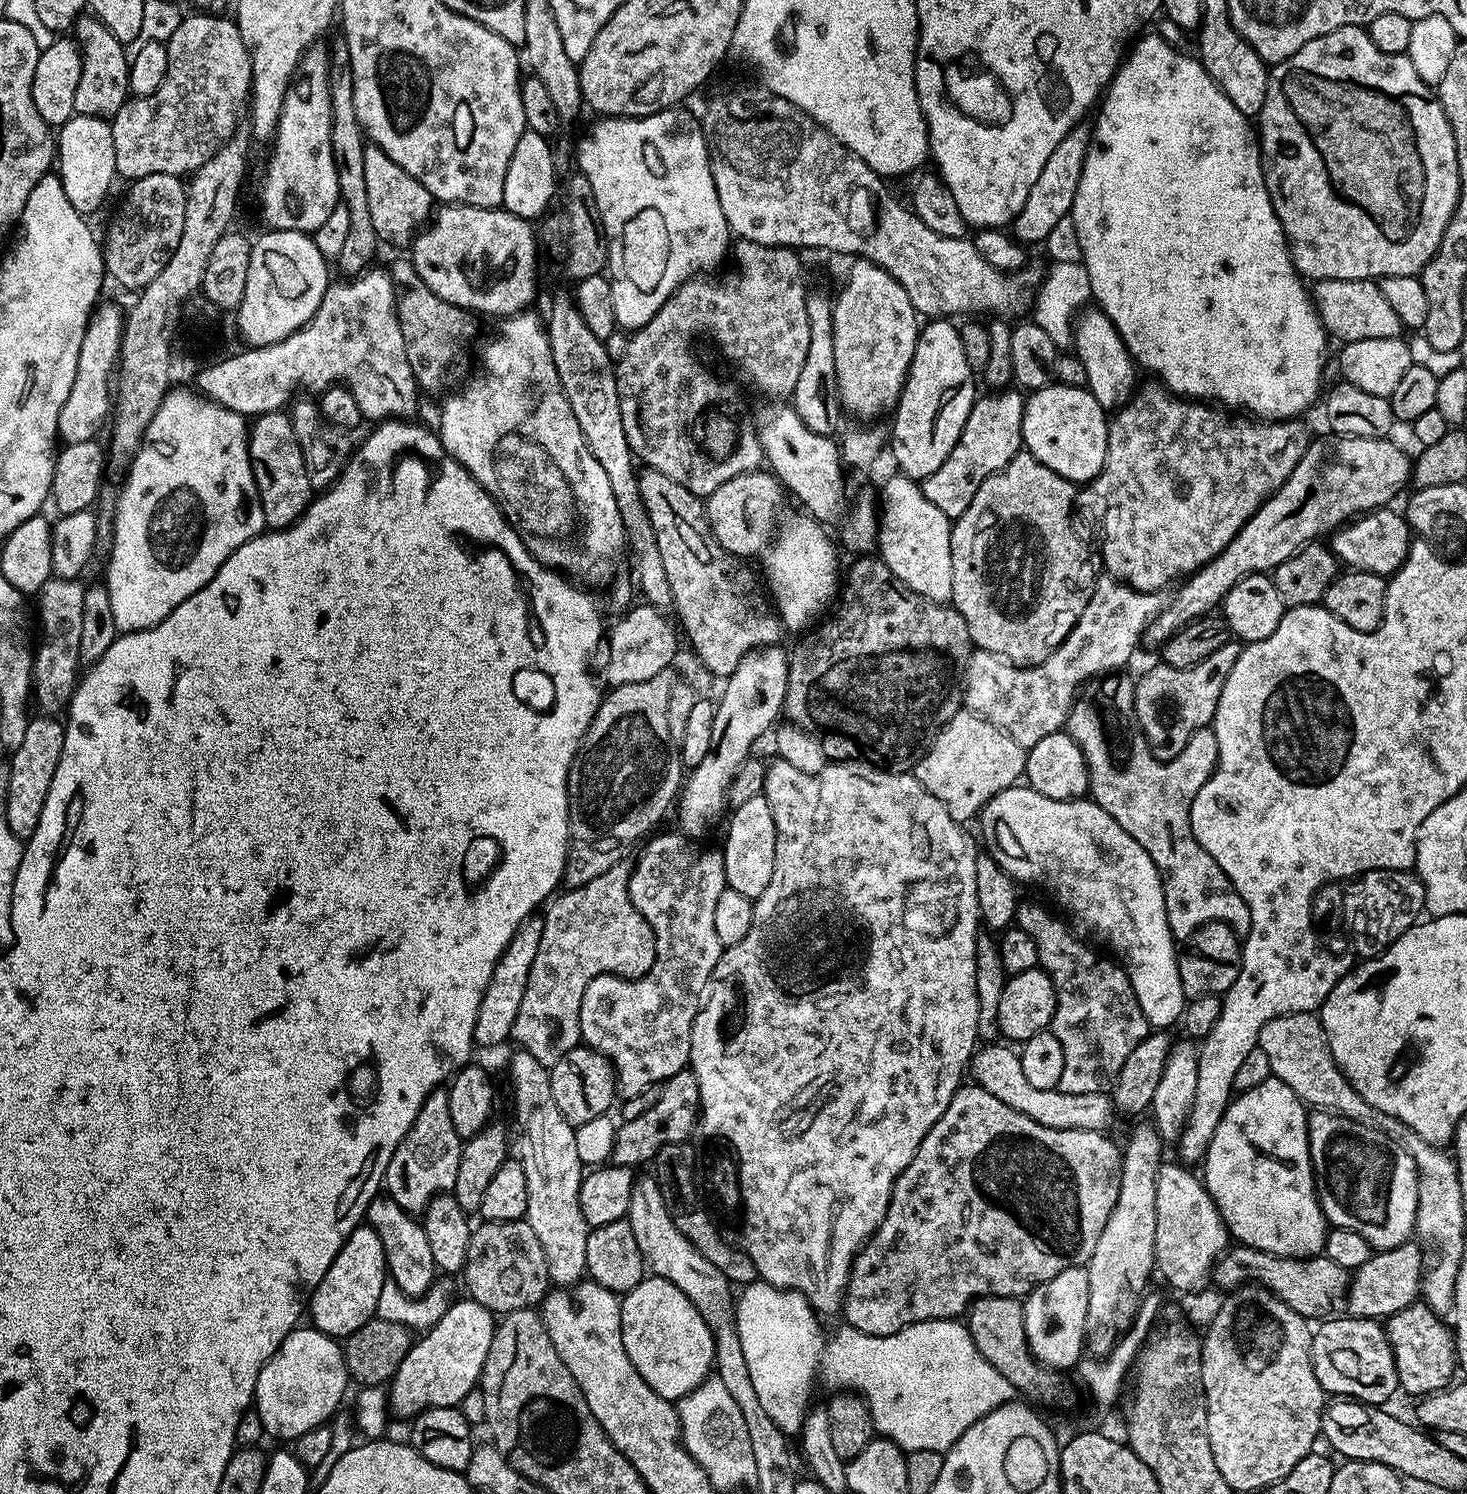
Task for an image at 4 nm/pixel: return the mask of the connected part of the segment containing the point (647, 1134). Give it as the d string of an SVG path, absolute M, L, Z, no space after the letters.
M691 1070L674 1074L655 1093L651 1108L638 1114L638 1118L625 1120L617 1127L611 1163L622 1168L635 1169L636 1164L644 1164L647 1160L648 1163L655 1161L656 1151L662 1146L682 1144L689 1139L688 1135L697 1127L699 1114L698 1078Z

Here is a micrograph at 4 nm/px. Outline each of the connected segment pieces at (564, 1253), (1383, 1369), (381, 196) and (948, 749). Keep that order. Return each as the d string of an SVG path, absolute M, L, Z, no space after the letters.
M516 1050L508 1064L508 1076L512 1079L512 1100L516 1103L516 1124L520 1127L518 1159L526 1174L526 1219L530 1230L538 1234L538 1242L542 1242L549 1281L556 1286L575 1286L580 1283L588 1267L586 1242L590 1231L586 1218L582 1218L580 1205L580 1184L586 1175L586 1165L578 1156L576 1128L554 1103L554 1090L550 1090L552 1073L546 1065L535 1060L530 1053Z
M1341 1315L1341 1320L1328 1318L1312 1334L1312 1365L1318 1382L1325 1393L1336 1398L1351 1398L1362 1404L1387 1405L1387 1400L1398 1392L1400 1383L1392 1357L1392 1347L1388 1344L1388 1333L1380 1320L1367 1320L1361 1316Z
M365 143L362 159L366 165L366 199L370 205L370 218L374 222L374 230L378 238L385 245L387 243L411 245L416 233L427 225L433 215L434 201L430 190L426 190L426 186L418 182L418 178L406 174L406 170L402 170L402 166L398 166L398 162L394 162L394 158L390 158L376 144Z
M961 710L946 722L946 726L936 735L936 740L928 748L928 753L921 756L916 762L914 775L916 781L921 784L934 798L938 798L948 807L950 818L957 822L965 822L971 818L979 817L981 808L990 802L1002 790L1013 787L1016 779L1024 776L1024 767L1028 753L1010 734L1006 734L998 726L994 726L989 720L984 720L976 713Z

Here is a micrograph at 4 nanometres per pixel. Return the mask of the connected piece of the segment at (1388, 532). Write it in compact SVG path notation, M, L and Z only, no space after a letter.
M1385 506L1374 512L1363 513L1331 533L1330 547L1337 561L1357 572L1373 572L1385 578L1399 570L1414 536L1403 515L1399 511L1391 512L1392 510Z

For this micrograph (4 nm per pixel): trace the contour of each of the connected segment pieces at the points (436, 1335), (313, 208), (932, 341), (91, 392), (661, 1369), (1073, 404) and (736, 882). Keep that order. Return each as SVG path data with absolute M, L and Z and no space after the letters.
M463 1298L457 1302L449 1303L446 1314L431 1328L423 1333L424 1336L413 1343L412 1348L402 1358L398 1370L392 1375L387 1385L387 1407L391 1415L408 1416L415 1418L428 1408L454 1408L463 1405L463 1400L471 1392L477 1391L480 1383L480 1375L486 1362L486 1354L490 1354L490 1342L496 1333L497 1317L486 1306L482 1306L477 1300Z
M313 44L300 59L270 141L272 153L260 180L260 216L274 232L315 234L340 203L338 170L330 148L330 52L322 45Z
M948 318L929 319L921 327L908 381L900 392L895 415L891 417L890 452L892 448L892 456L900 467L897 469L903 475L919 482L946 462L946 454L954 450L962 426L966 426L966 418L978 399L975 379L977 377L962 350L959 327Z
M105 302L97 303L93 308L91 316L88 317L88 325L86 326L86 334L82 334L82 350L78 350L78 370L74 374L74 386L70 386L70 398L66 398L66 403L62 406L62 414L58 414L58 436L64 444L73 444L74 442L86 442L87 440L96 440L99 437L100 427L107 425L110 420L110 413L114 408L114 400L110 395L110 386L108 390L108 379L113 379L114 369L117 367L118 359L120 356L120 342L122 334L124 333L124 321L126 319L123 311L119 312L112 304L104 304Z
M645 1275L620 1302L622 1314L622 1346L634 1362L634 1370L662 1398L678 1402L708 1379L716 1359L716 1340L702 1314L670 1282L661 1276Z
M1059 382L1048 384L1045 388L1037 388L1025 399L1024 417L1022 418L1023 447L1042 466L1054 470L1062 478L1071 480L1077 486L1083 486L1087 480L1095 481L1104 468L1104 459L1108 449L1108 422L1106 410L1092 397L1087 387L1075 388Z
M763 794L750 798L750 802L742 802L731 813L732 821L728 824L728 837L724 840L724 878L727 887L738 890L738 894L746 894L753 898L760 896L766 886L770 886L770 874L774 874L774 850L776 849L776 827L774 814L770 814L770 806Z

